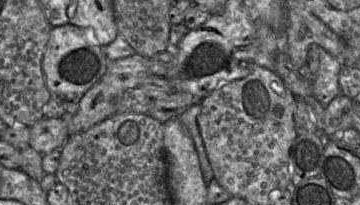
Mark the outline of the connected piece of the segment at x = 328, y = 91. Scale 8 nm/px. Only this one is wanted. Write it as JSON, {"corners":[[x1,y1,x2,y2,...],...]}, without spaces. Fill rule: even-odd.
{"corners":[[317,47,319,68,312,82,313,96,326,107,335,97,340,95,339,73,342,65,322,47]]}

